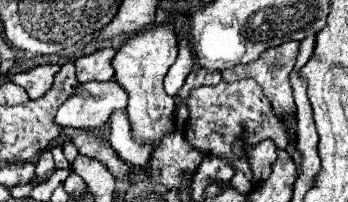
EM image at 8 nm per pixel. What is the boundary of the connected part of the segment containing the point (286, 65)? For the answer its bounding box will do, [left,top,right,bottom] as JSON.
[223,42,299,118]

